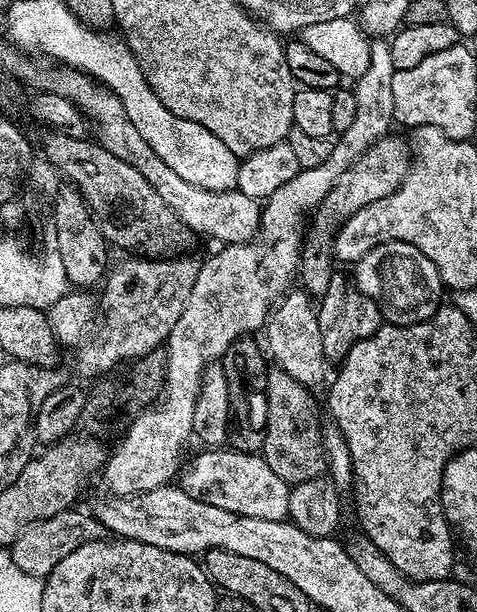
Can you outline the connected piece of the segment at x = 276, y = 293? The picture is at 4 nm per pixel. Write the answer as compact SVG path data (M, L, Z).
M379 37L374 40L371 44L371 56L369 57L369 69L365 69L365 73L361 73L361 77L354 80L353 90L357 99L357 114L354 116L353 125L349 126L349 129L345 129L343 134L340 134L338 138L334 140L334 147L329 157L325 161L321 162L321 165L316 165L312 168L305 168L299 170L293 177L293 181L285 181L285 185L281 185L281 189L277 189L277 193L273 193L270 199L266 200L262 204L263 207L263 227L261 223L261 230L258 232L257 238L254 241L248 241L245 243L228 243L220 246L219 252L216 255L206 256L202 260L200 265L200 273L197 274L197 281L193 284L193 289L190 290L189 299L185 302L185 307L181 310L181 315L177 318L177 323L173 326L173 331L169 333L166 342L165 350L167 349L167 355L165 354L165 362L167 364L167 376L163 382L163 389L159 392L159 398L143 411L136 419L131 420L131 428L124 433L121 438L114 444L113 450L108 454L107 462L102 468L101 475L107 478L107 487L112 496L122 497L124 495L140 495L142 491L148 491L149 489L157 489L158 487L166 487L172 482L171 479L176 478L177 472L180 470L181 462L179 458L183 455L183 446L187 443L187 438L192 438L193 432L191 426L193 425L193 405L197 405L197 397L199 396L199 390L201 389L201 381L203 380L203 370L212 366L216 361L222 360L223 355L227 351L227 347L236 339L242 339L248 333L255 333L255 331L264 326L267 321L267 316L271 312L271 308L275 305L276 301L283 298L285 292L296 282L297 276L300 274L300 254L303 249L304 234L305 234L305 221L303 225L303 218L310 216L314 212L315 208L322 201L323 198L333 189L333 185L336 185L337 179L341 173L349 169L353 165L355 159L361 157L363 153L371 145L378 141L378 139L387 135L392 130L393 124L395 123L395 114L393 113L393 73L395 72L395 66L393 65L393 53L391 52L390 42L386 38Z

